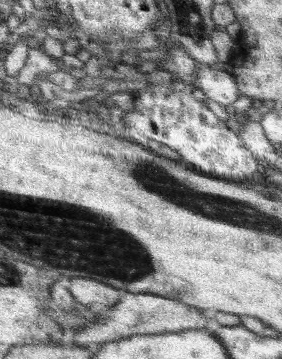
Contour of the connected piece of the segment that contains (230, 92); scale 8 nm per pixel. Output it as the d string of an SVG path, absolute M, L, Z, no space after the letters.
M198 64L197 83L210 99L222 106L233 105L239 97L234 75L226 71L225 67L221 68L220 65Z

